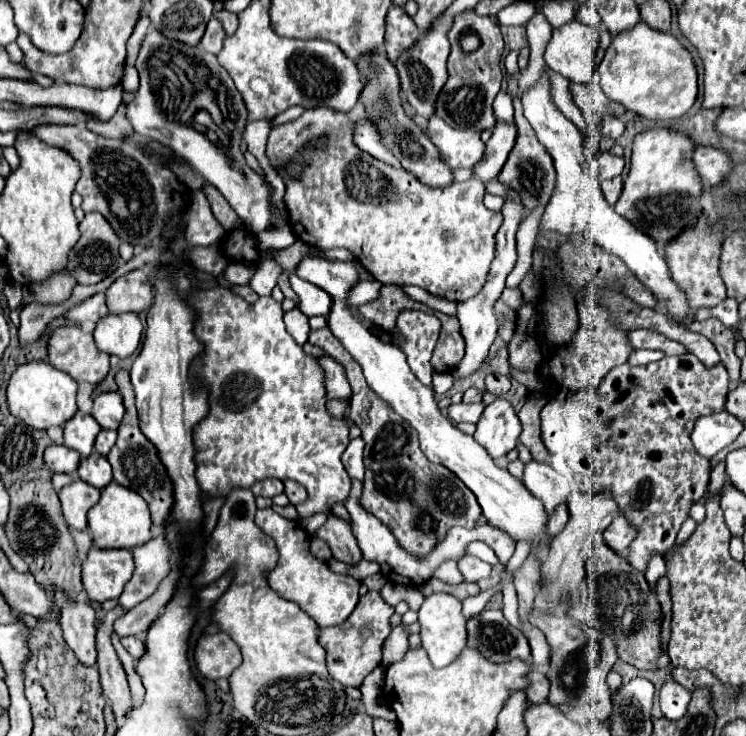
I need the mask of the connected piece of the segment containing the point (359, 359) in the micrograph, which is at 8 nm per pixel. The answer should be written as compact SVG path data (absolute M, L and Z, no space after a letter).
M303 258L297 268L297 276L323 288L327 294L331 294L333 308L329 314L329 328L335 334L335 338L341 340L345 350L351 352L355 362L363 368L369 388L373 388L403 420L407 420L417 430L423 454L431 462L449 468L477 496L479 506L483 508L483 516L487 518L487 524L509 532L515 540L529 538L533 542L533 550L541 540L547 540L545 536L547 514L543 510L543 504L535 496L531 496L529 490L515 476L495 466L493 458L485 452L485 448L481 448L471 436L457 430L457 426L449 422L445 414L441 414L441 410L437 408L437 402L433 400L433 394L435 394L433 388L423 386L413 376L413 372L407 366L403 350L399 346L393 346L391 342L381 342L349 310L345 302L347 290L359 280L355 272L355 264L351 260L331 262L331 260L319 260L319 258Z

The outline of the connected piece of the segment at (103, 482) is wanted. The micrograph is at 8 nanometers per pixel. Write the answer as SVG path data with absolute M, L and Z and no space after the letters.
M91 452L87 458L81 458L79 468L77 468L77 476L95 488L105 488L113 480L109 462L99 452Z

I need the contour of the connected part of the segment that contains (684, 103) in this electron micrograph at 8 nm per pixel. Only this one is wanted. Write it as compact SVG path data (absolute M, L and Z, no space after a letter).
M643 20L611 40L597 74L607 98L649 120L681 118L697 98L697 72L689 52L675 36L669 32L657 32Z

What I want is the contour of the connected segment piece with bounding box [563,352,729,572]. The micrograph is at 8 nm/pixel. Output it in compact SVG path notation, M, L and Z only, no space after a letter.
M695 354L665 356L645 366L617 366L599 384L595 396L575 400L569 396L563 404L565 424L573 436L569 454L577 452L577 470L573 470L581 492L597 492L597 488L613 488L613 498L621 504L625 516L639 528L639 536L629 546L627 560L645 570L653 552L665 554L677 538L681 524L689 518L689 510L705 496L709 482L709 460L703 458L691 442L691 430L699 416L721 412L729 392L727 368L715 364L707 368Z

